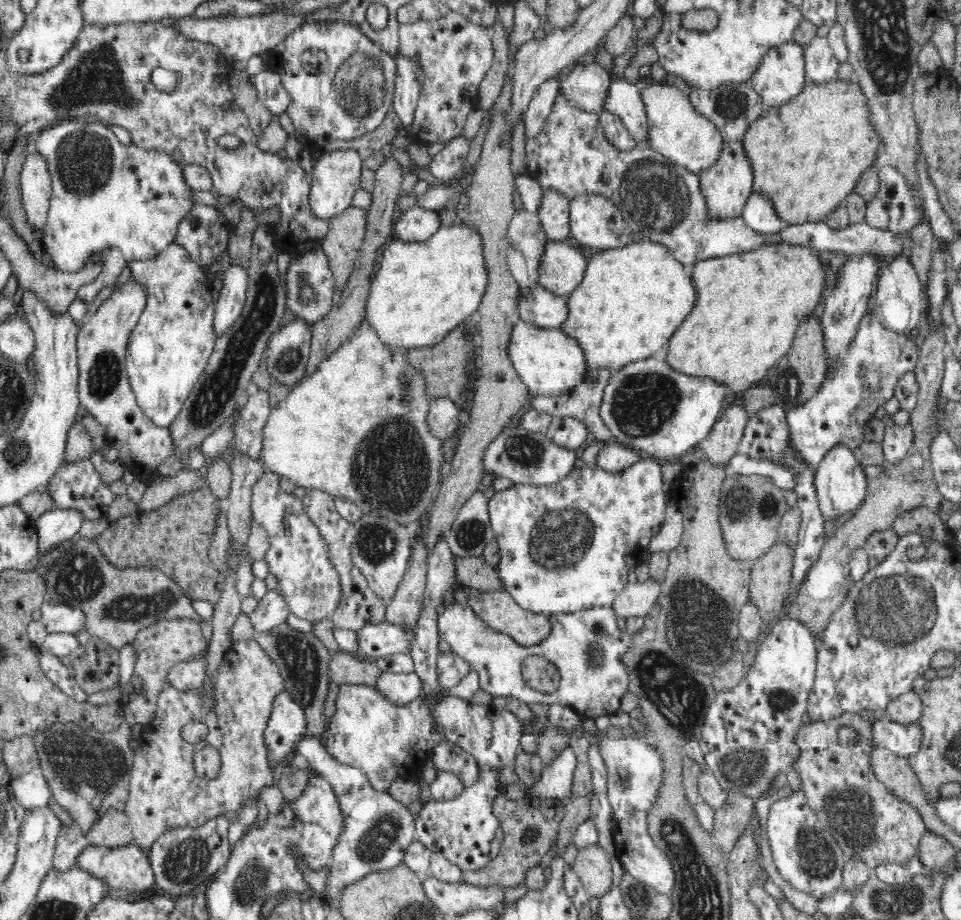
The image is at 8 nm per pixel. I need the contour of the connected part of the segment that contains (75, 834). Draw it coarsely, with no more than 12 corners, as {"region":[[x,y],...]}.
{"region":[[63,827],[53,868],[68,872],[88,846],[83,832]]}

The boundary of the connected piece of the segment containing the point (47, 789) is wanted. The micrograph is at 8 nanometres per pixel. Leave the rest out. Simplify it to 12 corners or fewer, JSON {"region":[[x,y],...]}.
{"region":[[42,768],[12,779],[26,808],[47,807],[53,798]]}

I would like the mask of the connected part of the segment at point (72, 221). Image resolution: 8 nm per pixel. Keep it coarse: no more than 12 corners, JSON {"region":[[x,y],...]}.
{"region":[[100,122],[34,139],[56,270],[175,243],[196,190],[174,155]]}

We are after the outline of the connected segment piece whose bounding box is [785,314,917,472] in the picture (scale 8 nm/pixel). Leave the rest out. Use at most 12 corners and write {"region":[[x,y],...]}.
{"region":[[867,314],[836,378],[785,412],[786,449],[813,472],[911,372],[916,350]]}

